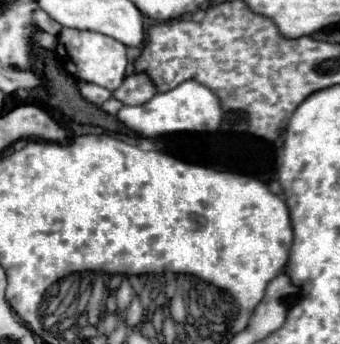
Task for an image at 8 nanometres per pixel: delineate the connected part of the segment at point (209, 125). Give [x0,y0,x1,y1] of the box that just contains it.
[117,81,223,137]

